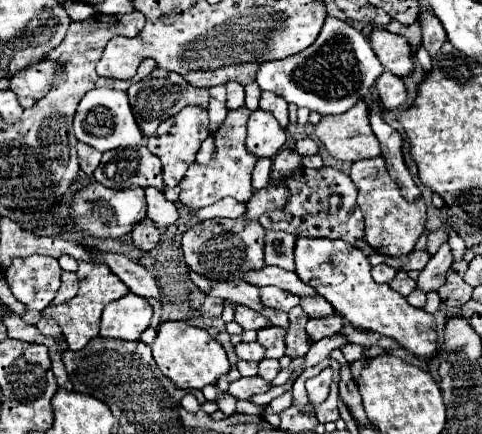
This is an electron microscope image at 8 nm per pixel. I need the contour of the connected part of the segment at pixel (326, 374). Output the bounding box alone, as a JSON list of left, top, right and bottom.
[307,369,333,405]

